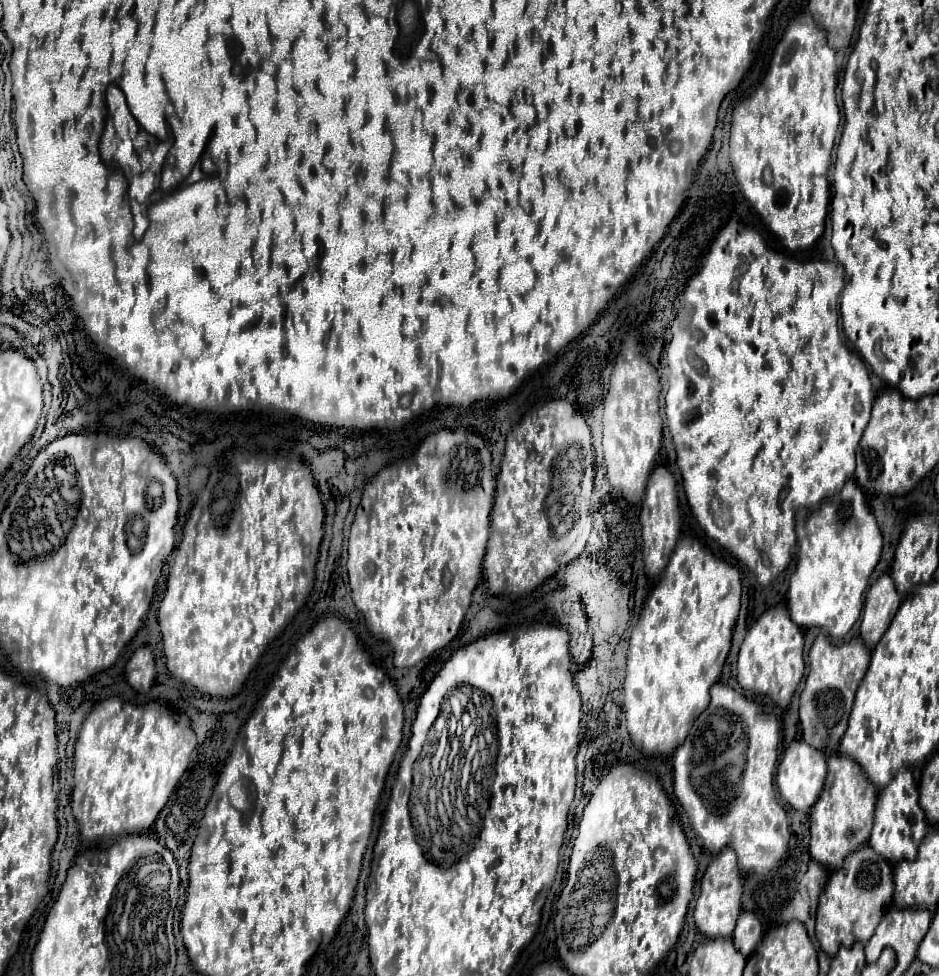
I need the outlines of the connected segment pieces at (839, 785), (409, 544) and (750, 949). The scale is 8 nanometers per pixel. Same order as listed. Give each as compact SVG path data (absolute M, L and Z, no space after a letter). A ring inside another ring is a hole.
M839 754L831 756L825 788L809 814L811 858L821 866L825 866L829 872L839 870L849 854L867 844L873 828L875 804L877 804L877 792L869 788L869 780L865 780L865 774L857 772L857 764L853 764L853 760L845 760L845 756Z
M437 430L435 434L427 436L425 442L419 446L417 450L417 456L409 458L407 462L395 462L395 464L389 464L387 468L383 468L363 490L363 498L361 498L361 504L357 508L357 514L355 514L355 520L353 520L353 526L351 526L351 536L349 536L349 560L347 560L347 572L349 572L349 584L351 584L351 598L353 598L353 604L357 606L357 610L365 616L365 624L369 628L369 632L389 644L393 648L393 658L395 658L395 664L397 668L411 668L415 666L417 662L421 662L425 656L433 654L435 650L443 648L445 644L449 644L459 628L461 628L461 622L467 614L467 608L471 604L471 596L473 596L473 590L481 578L481 562L483 562L483 556L485 556L485 548L487 548L487 538L489 538L489 514L491 514L491 506L493 506L493 492L495 492L495 484L493 484L493 476L491 476L491 454L483 442L481 436L477 434L471 434L467 430ZM465 446L465 448L471 448L473 452L479 454L479 462L481 462L481 470L479 470L479 480L477 484L467 490L467 488L451 488L455 484L449 482L449 468L451 468L451 462L457 454L457 450Z
M741 912L735 932L733 932L733 944L743 956L751 956L757 948L757 944L763 938L763 924L753 912Z

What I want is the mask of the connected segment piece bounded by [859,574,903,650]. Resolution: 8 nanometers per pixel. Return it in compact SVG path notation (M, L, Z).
M889 574L879 576L879 580L869 588L859 634L869 650L877 646L877 642L885 634L885 628L889 628L893 616L897 614L901 602L903 596L899 596L899 592L895 590L895 584Z

